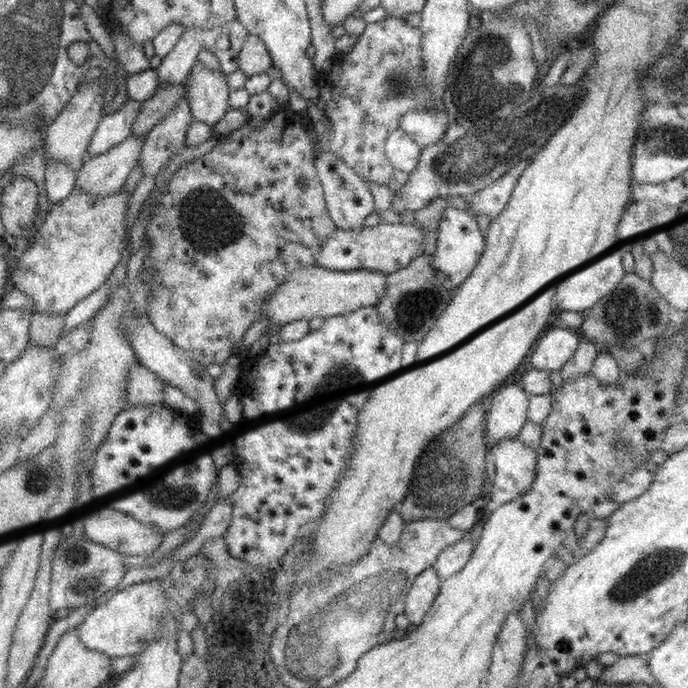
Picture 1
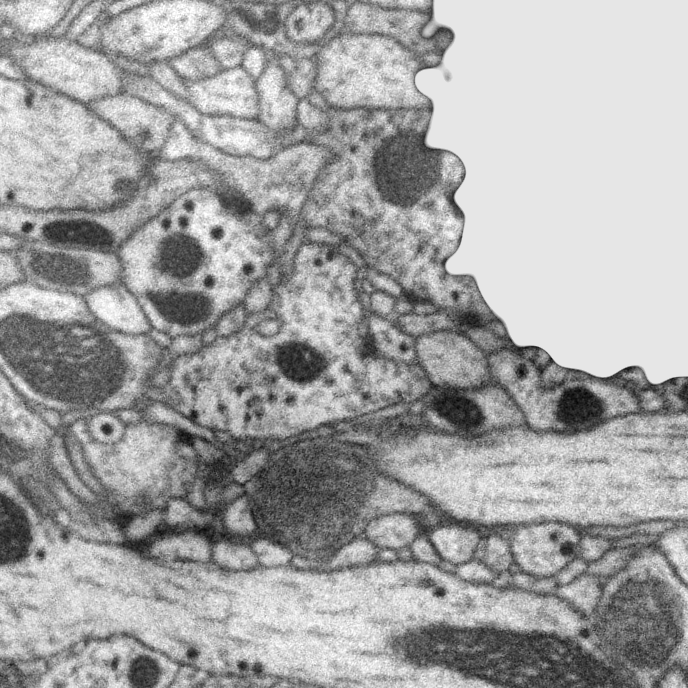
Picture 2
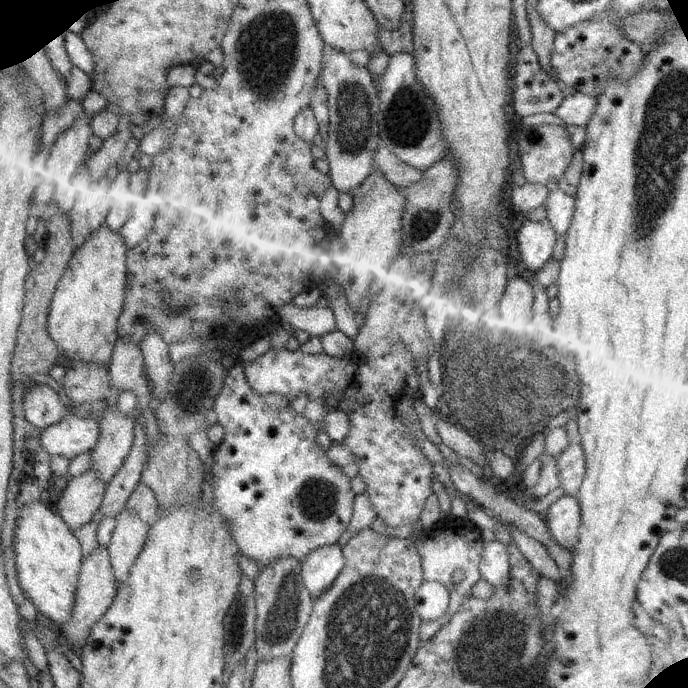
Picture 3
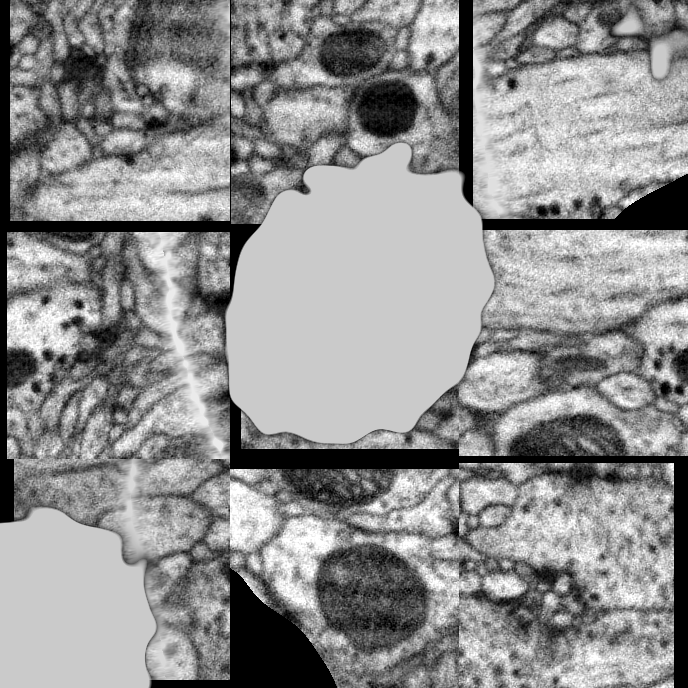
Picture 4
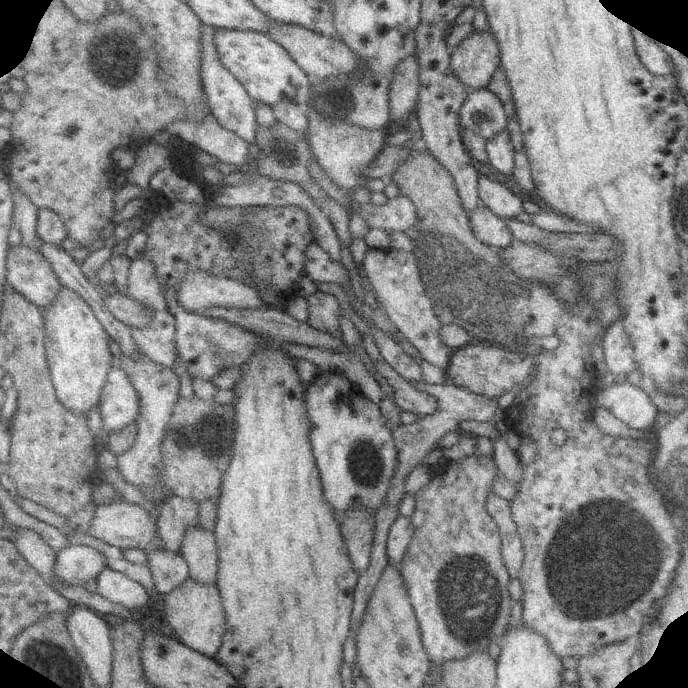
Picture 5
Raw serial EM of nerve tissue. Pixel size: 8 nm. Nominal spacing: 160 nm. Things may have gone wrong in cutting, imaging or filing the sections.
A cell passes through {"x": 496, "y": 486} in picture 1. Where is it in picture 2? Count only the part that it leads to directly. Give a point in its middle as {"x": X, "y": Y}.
{"x": 359, "y": 551}

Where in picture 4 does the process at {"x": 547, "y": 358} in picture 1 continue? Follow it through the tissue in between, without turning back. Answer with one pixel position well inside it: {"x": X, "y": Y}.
{"x": 552, "y": 33}

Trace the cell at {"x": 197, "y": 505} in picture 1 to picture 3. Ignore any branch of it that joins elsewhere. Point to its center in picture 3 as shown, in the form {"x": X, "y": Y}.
{"x": 276, "y": 483}

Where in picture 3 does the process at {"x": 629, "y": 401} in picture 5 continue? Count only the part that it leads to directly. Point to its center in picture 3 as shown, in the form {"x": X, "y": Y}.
{"x": 562, "y": 518}

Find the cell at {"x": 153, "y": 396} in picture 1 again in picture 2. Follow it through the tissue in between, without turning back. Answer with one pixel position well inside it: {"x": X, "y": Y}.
{"x": 285, "y": 182}

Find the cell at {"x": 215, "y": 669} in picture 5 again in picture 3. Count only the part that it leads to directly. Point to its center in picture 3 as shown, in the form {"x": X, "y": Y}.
{"x": 50, "y": 555}

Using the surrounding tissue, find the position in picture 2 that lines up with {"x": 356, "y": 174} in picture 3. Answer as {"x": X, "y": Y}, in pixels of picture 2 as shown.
{"x": 527, "y": 364}

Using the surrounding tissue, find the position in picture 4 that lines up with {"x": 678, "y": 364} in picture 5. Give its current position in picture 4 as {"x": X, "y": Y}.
{"x": 114, "y": 215}

